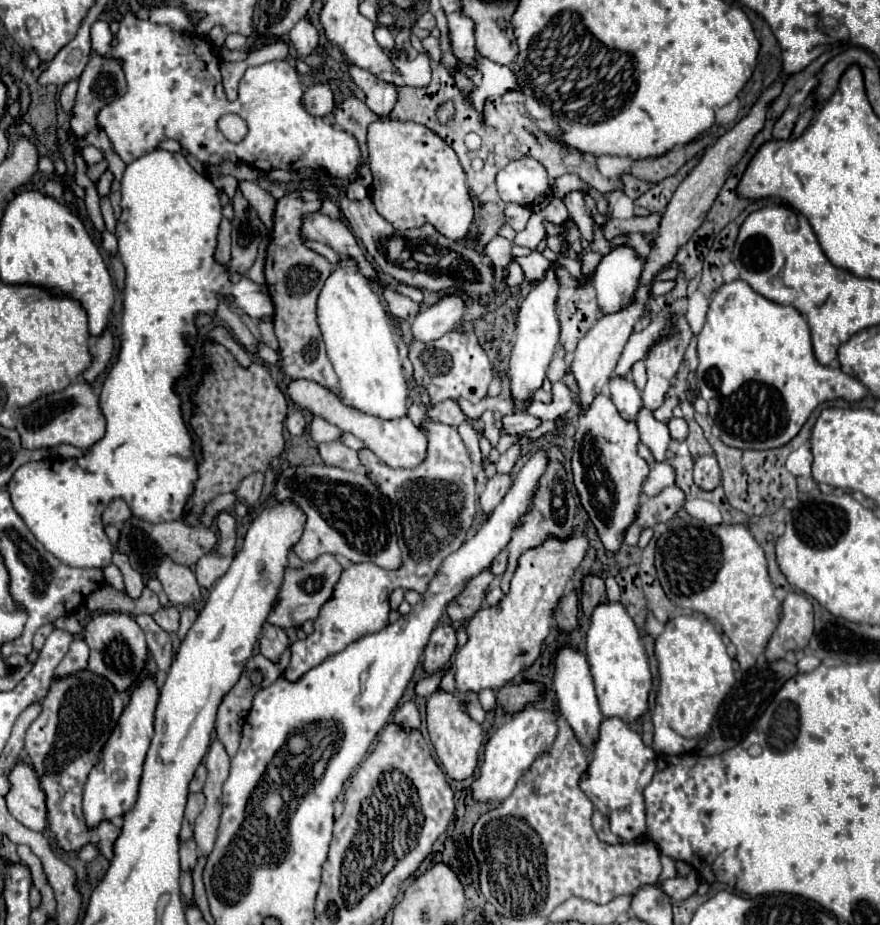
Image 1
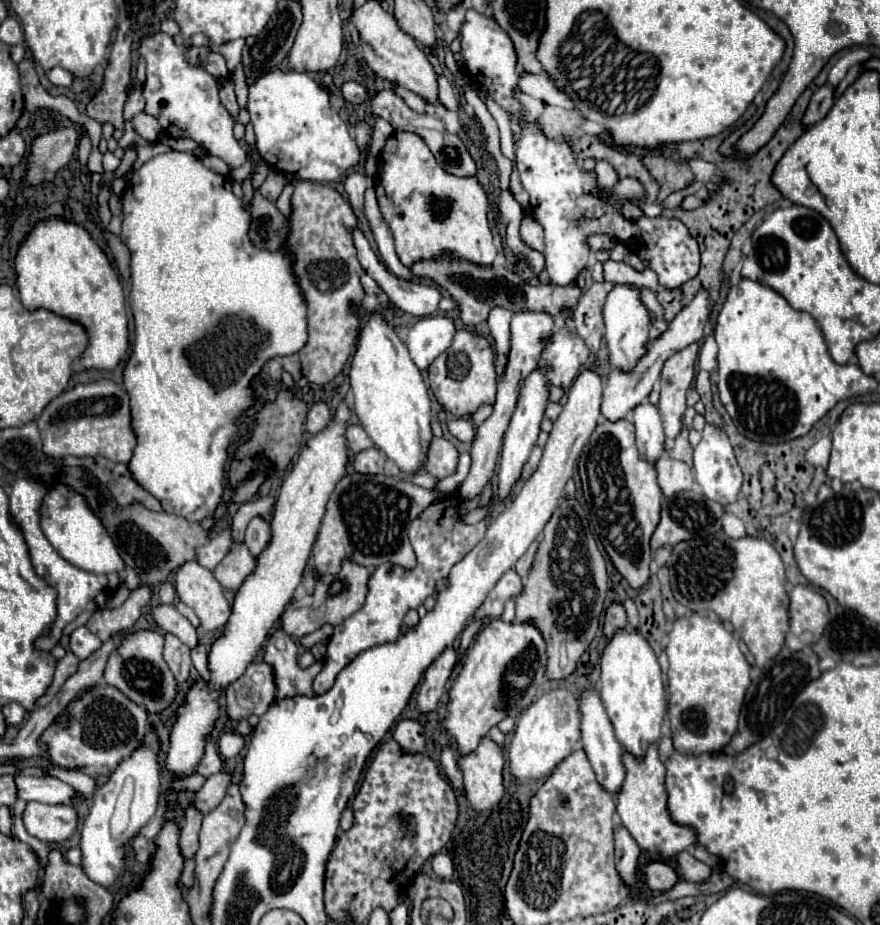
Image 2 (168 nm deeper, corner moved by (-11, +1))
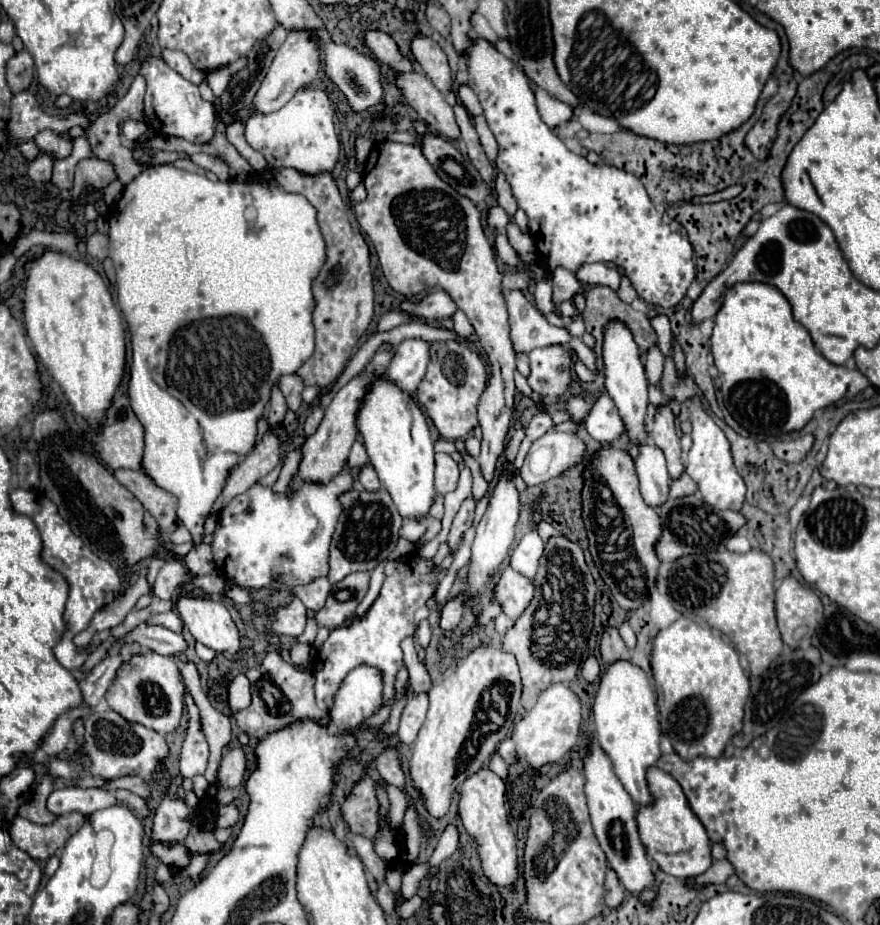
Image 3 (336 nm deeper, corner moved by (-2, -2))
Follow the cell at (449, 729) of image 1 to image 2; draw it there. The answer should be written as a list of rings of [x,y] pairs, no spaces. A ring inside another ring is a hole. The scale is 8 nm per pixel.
[[[485,738],[477,752],[469,758],[457,758],[463,770],[467,802],[475,812],[491,812],[505,796],[503,786],[503,752],[501,748]]]

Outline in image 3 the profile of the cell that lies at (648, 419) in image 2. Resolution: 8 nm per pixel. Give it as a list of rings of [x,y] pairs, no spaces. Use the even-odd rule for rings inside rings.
[[[644,441],[644,445],[636,449],[634,467],[644,501],[652,507],[664,503],[668,499],[668,485],[670,485],[664,453],[660,453],[660,449],[656,449],[654,443]]]

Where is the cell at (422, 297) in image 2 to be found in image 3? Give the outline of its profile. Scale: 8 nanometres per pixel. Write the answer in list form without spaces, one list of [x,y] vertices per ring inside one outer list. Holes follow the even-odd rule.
[[[434,289],[430,291],[424,299],[420,301],[402,301],[400,309],[404,313],[410,313],[418,319],[444,319],[444,317],[452,317],[456,311],[456,303],[450,299],[450,295],[442,289]]]

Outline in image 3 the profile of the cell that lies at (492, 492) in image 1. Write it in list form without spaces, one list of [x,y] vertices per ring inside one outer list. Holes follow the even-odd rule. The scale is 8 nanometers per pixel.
[[[548,431],[528,449],[520,477],[526,485],[542,485],[548,479],[564,473],[584,457],[586,445],[574,433]]]

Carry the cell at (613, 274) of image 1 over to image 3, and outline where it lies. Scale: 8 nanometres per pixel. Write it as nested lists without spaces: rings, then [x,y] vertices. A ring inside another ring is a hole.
[[[608,321],[608,325],[604,325],[602,359],[604,359],[606,391],[614,399],[620,411],[620,417],[624,419],[632,445],[638,445],[648,439],[648,433],[644,431],[644,415],[648,405],[648,381],[646,381],[642,359],[640,359],[640,349],[636,349],[632,331],[628,329],[628,325],[624,325],[624,321]]]

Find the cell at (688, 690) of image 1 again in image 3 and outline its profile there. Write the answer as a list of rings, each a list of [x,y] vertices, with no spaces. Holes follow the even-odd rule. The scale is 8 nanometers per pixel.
[[[680,617],[670,627],[658,631],[658,635],[654,637],[652,677],[658,693],[660,727],[664,735],[670,739],[670,743],[674,745],[674,751],[682,759],[694,759],[700,755],[720,757],[730,737],[742,729],[744,703],[750,695],[750,683],[748,677],[744,675],[744,669],[740,667],[738,653],[728,643],[724,643],[718,635],[714,635],[710,627]]]

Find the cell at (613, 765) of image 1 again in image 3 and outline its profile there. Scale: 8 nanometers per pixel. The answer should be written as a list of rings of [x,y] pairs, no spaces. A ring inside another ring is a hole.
[[[652,767],[648,769],[648,789],[652,793],[652,805],[644,805],[644,809],[638,805],[636,809],[638,833],[648,857],[652,857],[664,873],[680,879],[690,879],[704,873],[712,863],[710,841],[704,825],[688,807],[682,787],[668,773]]]

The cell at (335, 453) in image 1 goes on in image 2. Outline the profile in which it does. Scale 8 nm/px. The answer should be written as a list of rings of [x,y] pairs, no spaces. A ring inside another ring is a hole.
[[[377,448],[363,450],[355,456],[353,468],[359,474],[381,474],[383,472],[383,454]]]

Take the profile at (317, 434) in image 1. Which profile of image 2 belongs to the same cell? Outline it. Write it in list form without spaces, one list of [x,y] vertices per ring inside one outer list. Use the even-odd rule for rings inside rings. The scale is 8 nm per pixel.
[[[349,426],[347,438],[349,438],[349,448],[351,448],[353,454],[363,452],[363,450],[367,450],[367,448],[373,448],[371,438],[365,434],[365,430],[363,430],[361,426]]]

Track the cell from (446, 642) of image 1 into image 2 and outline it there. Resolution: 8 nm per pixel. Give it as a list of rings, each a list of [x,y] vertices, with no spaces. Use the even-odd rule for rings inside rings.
[[[447,648],[425,672],[423,684],[417,690],[417,712],[419,714],[429,714],[437,708],[447,680],[451,676],[451,670],[455,666],[455,650]]]

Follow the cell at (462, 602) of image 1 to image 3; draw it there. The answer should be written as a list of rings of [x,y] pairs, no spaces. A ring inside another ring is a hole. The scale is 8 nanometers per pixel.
[[[510,567],[502,571],[498,583],[494,585],[494,599],[502,605],[502,611],[512,619],[518,619],[522,615],[532,595],[534,595],[532,581],[512,571]]]

